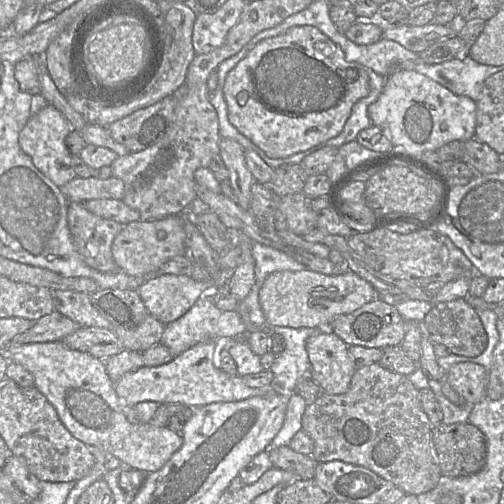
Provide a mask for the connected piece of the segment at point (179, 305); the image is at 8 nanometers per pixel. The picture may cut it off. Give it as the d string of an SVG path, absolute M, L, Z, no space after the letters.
M160 274L144 281L137 292L149 314L166 325L183 316L199 297L213 289L209 279L198 281L184 274Z

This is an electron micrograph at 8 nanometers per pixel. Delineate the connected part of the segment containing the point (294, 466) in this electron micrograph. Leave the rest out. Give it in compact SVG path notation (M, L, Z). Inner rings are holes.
M289 446L268 449L274 468L293 472L299 479L314 478L318 462L310 455L295 452Z

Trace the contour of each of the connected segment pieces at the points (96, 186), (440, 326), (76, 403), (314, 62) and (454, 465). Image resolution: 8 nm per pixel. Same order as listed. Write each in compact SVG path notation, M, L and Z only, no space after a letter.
M113 176L108 179L76 177L66 183L62 190L69 202L84 203L93 199L122 200L125 195L124 182Z
M463 298L436 304L423 321L426 335L433 344L445 346L458 356L475 357L482 354L488 344L488 336L476 310Z
M62 341L22 344L8 349L6 357L21 364L33 375L35 387L52 404L60 421L72 436L87 446L98 447L116 457L122 465L146 474L158 471L183 444L182 433L173 432L168 427L155 426L150 422L138 421L135 409L124 404L118 397L114 383L107 373L105 361L102 359L72 350Z
M314 26L292 27L276 37L259 42L228 73L223 94L230 123L272 159L306 151L331 138L344 128L353 105L370 92L368 68L345 59L344 52Z
M469 422L434 425L432 443L443 476L469 476L486 464L485 437Z

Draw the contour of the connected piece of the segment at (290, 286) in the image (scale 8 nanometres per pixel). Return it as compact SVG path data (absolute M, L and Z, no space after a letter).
M311 270L276 271L269 274L260 286L259 303L269 327L324 328L337 316L354 312L378 299L378 291L366 280L348 270L342 274L326 275Z

